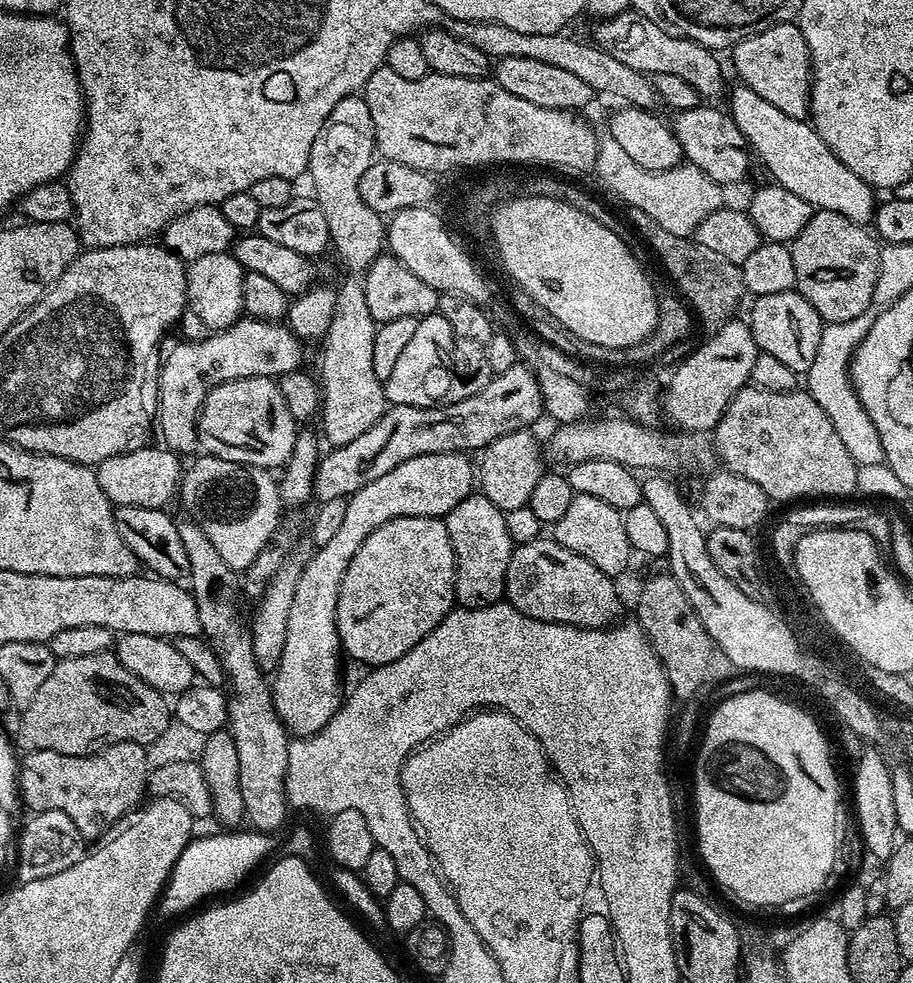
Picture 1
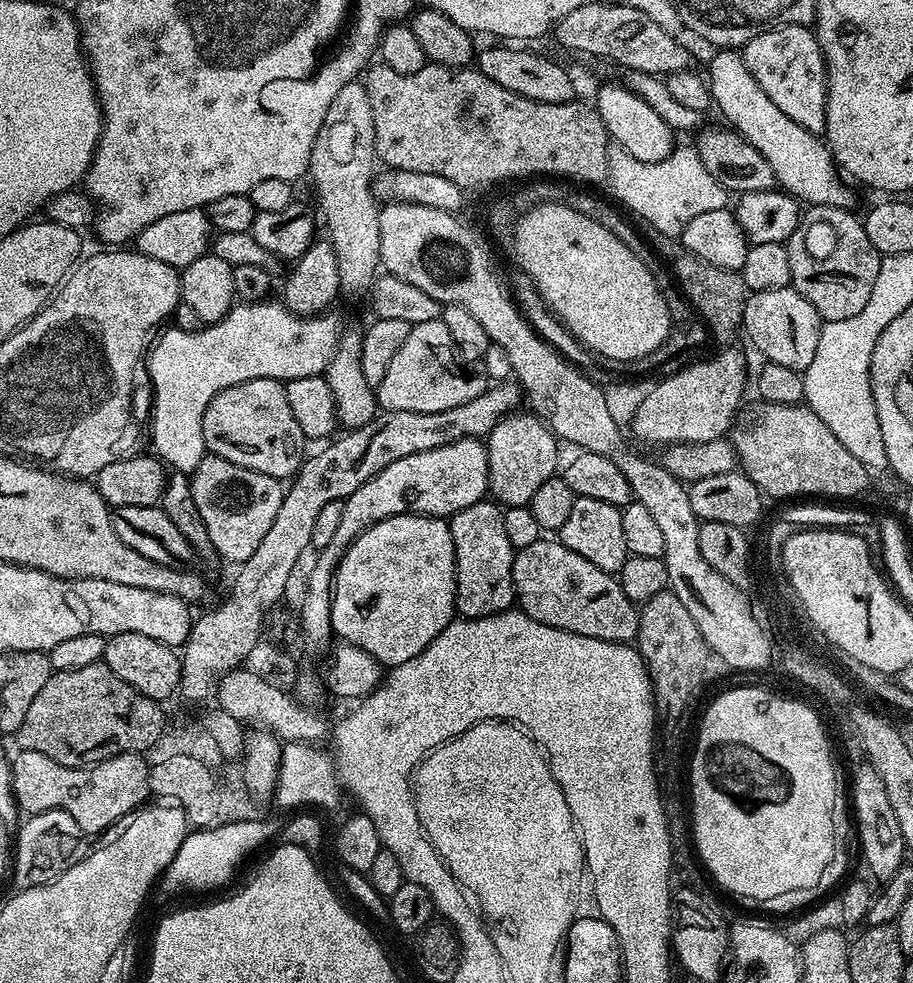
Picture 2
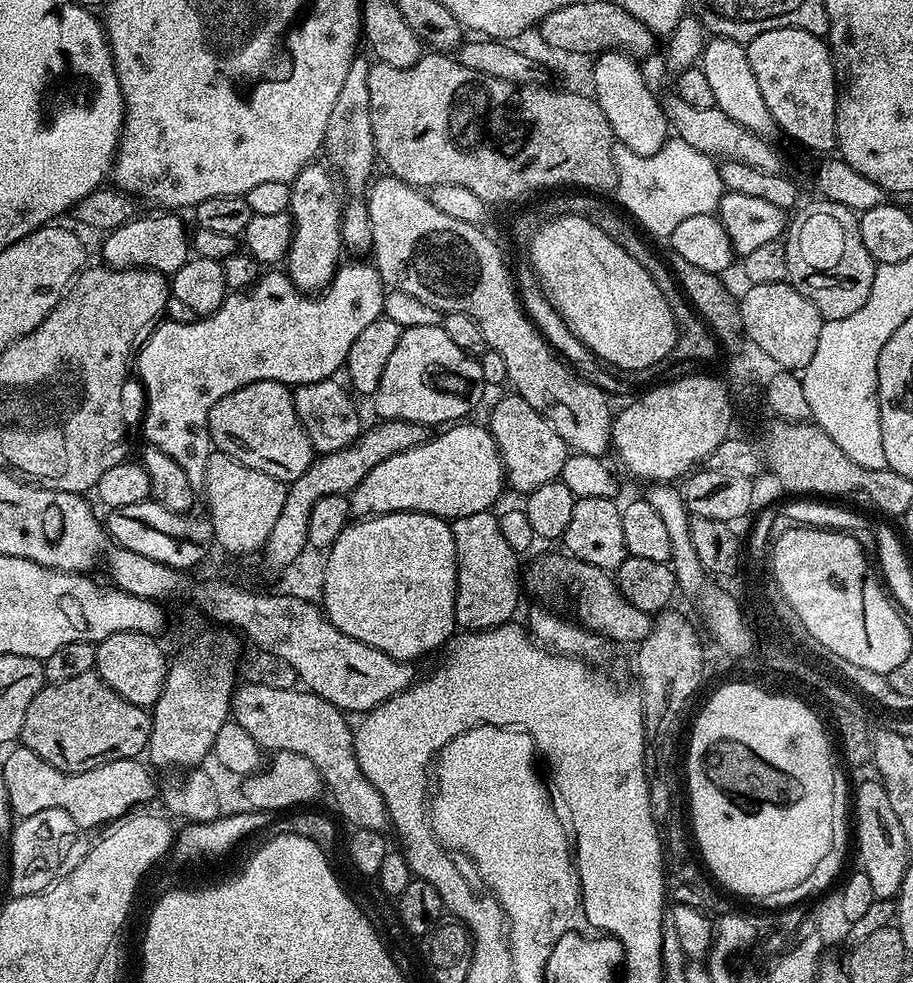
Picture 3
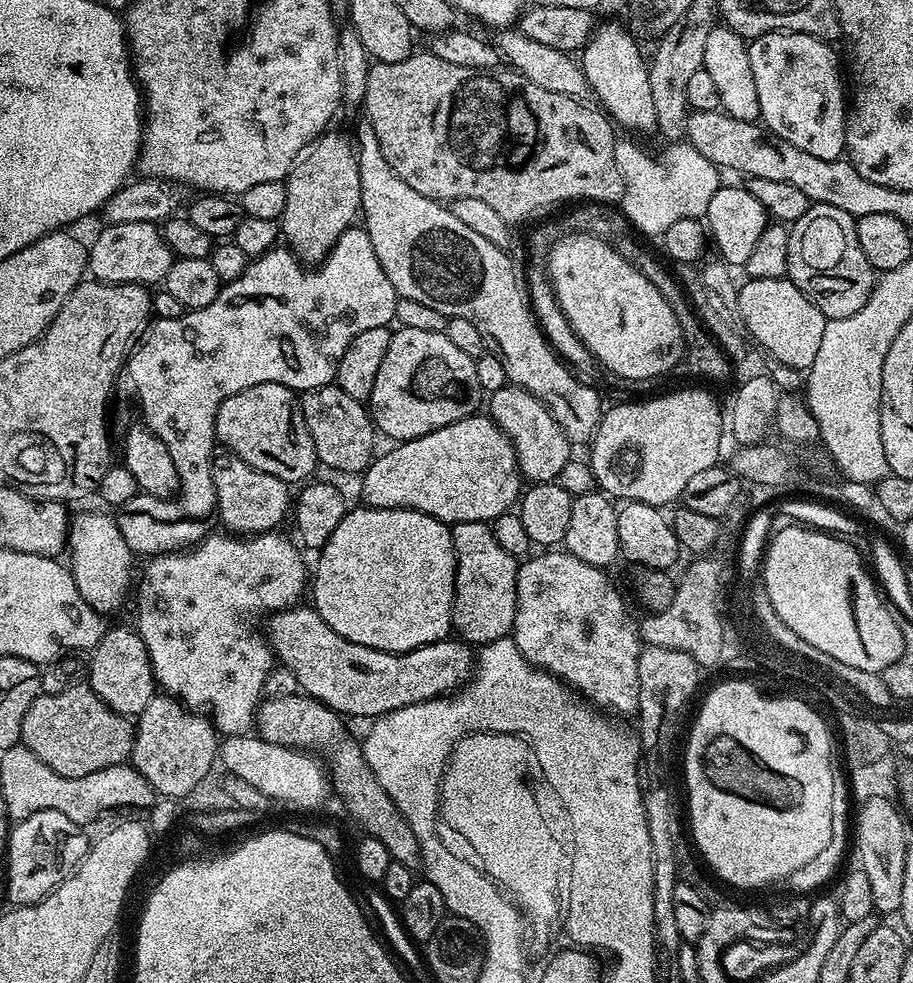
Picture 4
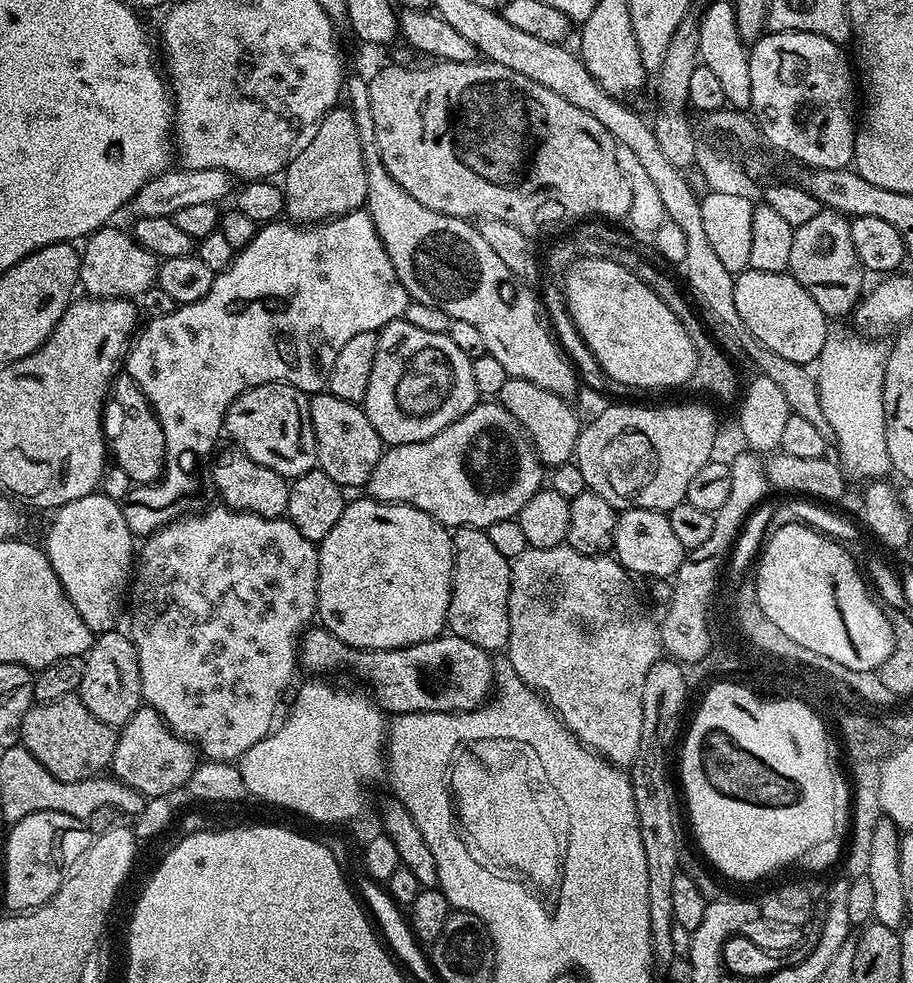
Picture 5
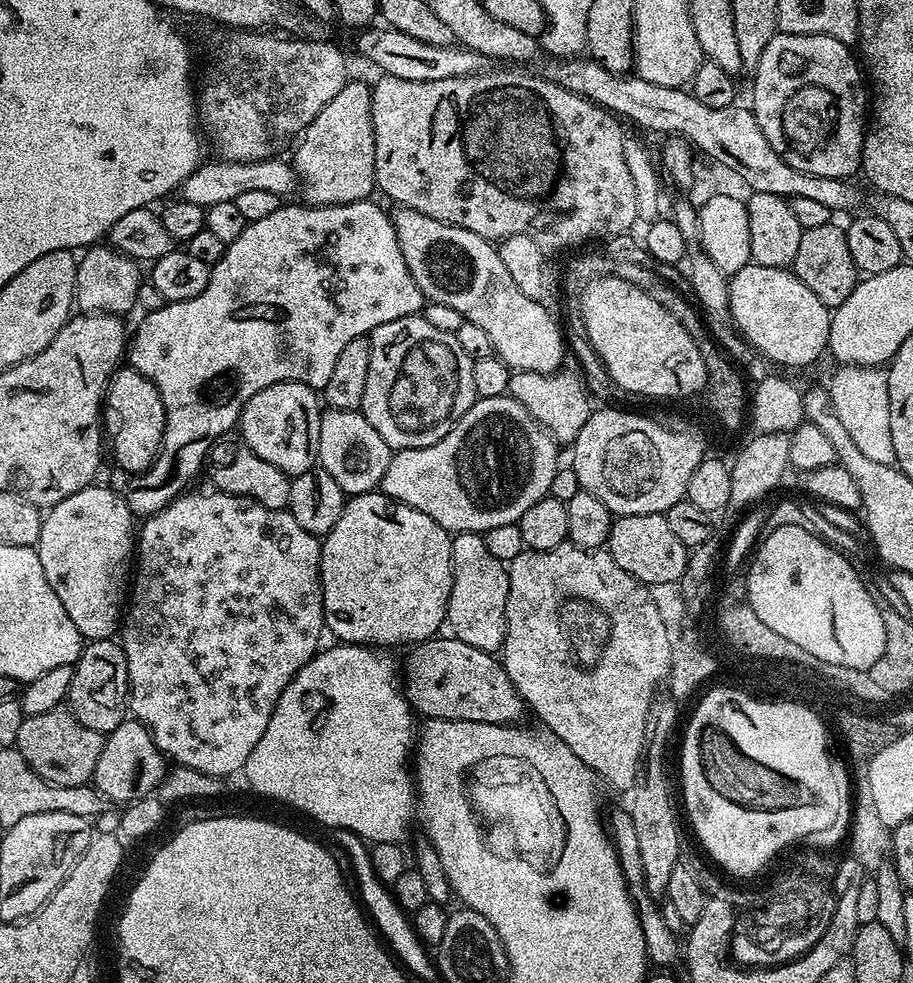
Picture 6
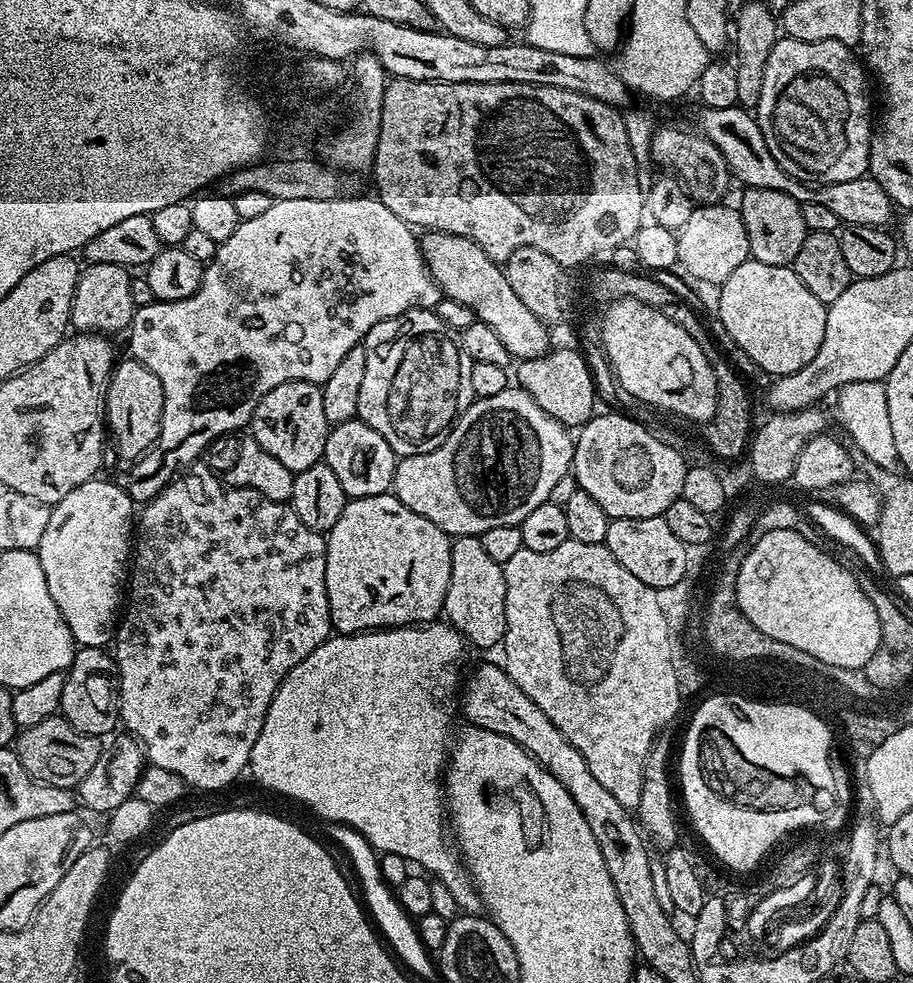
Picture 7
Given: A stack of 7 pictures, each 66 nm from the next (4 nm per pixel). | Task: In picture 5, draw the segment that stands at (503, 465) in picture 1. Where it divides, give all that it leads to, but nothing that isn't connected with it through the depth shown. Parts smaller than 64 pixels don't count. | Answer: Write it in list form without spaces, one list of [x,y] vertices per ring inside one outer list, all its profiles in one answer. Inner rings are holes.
[[[508,379],[506,386],[502,386],[498,403],[510,414],[514,414],[517,425],[527,432],[528,439],[536,448],[541,464],[555,466],[569,463],[575,457],[576,443],[580,437],[582,420],[576,417],[565,397],[554,394],[550,390],[542,390],[534,382]]]

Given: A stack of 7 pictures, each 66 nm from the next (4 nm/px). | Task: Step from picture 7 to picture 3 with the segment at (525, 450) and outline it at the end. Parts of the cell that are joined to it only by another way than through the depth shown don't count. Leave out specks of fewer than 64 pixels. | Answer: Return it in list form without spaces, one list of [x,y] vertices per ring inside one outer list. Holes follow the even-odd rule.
[[[456,422],[451,426],[445,427],[441,436],[433,435],[424,441],[423,444],[414,446],[410,450],[402,450],[398,454],[394,454],[390,458],[386,458],[386,462],[378,462],[378,466],[374,466],[374,470],[370,470],[370,474],[366,474],[366,478],[362,478],[362,482],[358,482],[358,486],[352,489],[350,493],[350,512],[353,517],[367,518],[370,516],[385,516],[391,512],[425,512],[431,516],[443,516],[445,518],[455,518],[457,516],[465,516],[466,514],[478,514],[479,512],[487,512],[493,507],[492,503],[500,496],[500,491],[505,491],[506,481],[504,478],[504,463],[500,457],[498,446],[494,442],[491,432],[483,423],[468,424],[472,422]]]

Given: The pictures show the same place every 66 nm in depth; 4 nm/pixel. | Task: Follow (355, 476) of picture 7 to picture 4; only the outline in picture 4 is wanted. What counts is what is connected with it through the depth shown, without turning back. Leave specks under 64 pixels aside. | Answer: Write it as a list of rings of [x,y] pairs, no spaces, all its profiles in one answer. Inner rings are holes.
[[[334,382],[299,393],[298,403],[302,418],[306,418],[306,430],[310,430],[310,438],[314,438],[317,461],[336,472],[363,473],[374,459],[378,441],[369,409],[361,401],[350,398],[350,394]]]

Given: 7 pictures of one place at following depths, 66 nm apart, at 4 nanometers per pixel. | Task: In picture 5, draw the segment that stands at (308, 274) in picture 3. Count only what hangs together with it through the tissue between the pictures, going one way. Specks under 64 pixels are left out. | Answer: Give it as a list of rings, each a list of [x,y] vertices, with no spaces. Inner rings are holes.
[[[337,106],[323,117],[289,161],[282,176],[282,187],[285,215],[293,223],[323,223],[359,211],[365,205],[367,168],[351,109]]]

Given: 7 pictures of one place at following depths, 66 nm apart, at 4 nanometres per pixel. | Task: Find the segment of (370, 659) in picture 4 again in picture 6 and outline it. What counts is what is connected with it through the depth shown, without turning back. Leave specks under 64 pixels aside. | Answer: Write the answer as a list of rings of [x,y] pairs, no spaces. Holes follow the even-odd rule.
[[[433,638],[431,640],[425,640],[418,647],[415,647],[414,651],[408,658],[408,665],[403,665],[402,668],[402,687],[404,689],[404,695],[407,696],[409,704],[412,705],[412,709],[415,713],[424,715],[424,718],[428,720],[461,720],[462,722],[486,722],[487,724],[510,724],[515,725],[526,713],[526,705],[524,699],[518,694],[518,690],[514,686],[514,682],[510,682],[510,674],[506,674],[503,663],[493,653],[483,652],[478,650],[478,646],[466,646],[466,642],[455,638],[447,638],[448,640],[440,640],[441,638]]]

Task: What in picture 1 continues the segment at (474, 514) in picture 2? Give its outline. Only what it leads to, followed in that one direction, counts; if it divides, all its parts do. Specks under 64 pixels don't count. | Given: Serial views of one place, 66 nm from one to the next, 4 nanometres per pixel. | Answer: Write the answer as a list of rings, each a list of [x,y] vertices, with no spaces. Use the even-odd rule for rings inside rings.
[[[473,494],[462,498],[454,510],[450,510],[447,516],[443,517],[446,526],[446,534],[450,534],[450,542],[456,559],[456,598],[455,603],[462,608],[481,608],[491,604],[501,603],[505,599],[504,587],[506,586],[506,566],[510,566],[513,543],[510,534],[506,531],[505,512],[498,510],[490,498],[479,494]]]

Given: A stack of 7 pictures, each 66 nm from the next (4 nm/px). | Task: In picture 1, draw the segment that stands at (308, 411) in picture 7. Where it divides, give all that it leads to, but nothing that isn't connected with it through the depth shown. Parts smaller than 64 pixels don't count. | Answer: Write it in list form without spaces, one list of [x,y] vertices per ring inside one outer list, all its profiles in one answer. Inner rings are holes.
[[[271,376],[234,378],[214,386],[196,417],[196,438],[207,455],[269,470],[283,469],[294,450],[297,431],[298,421],[286,410],[286,398]]]

